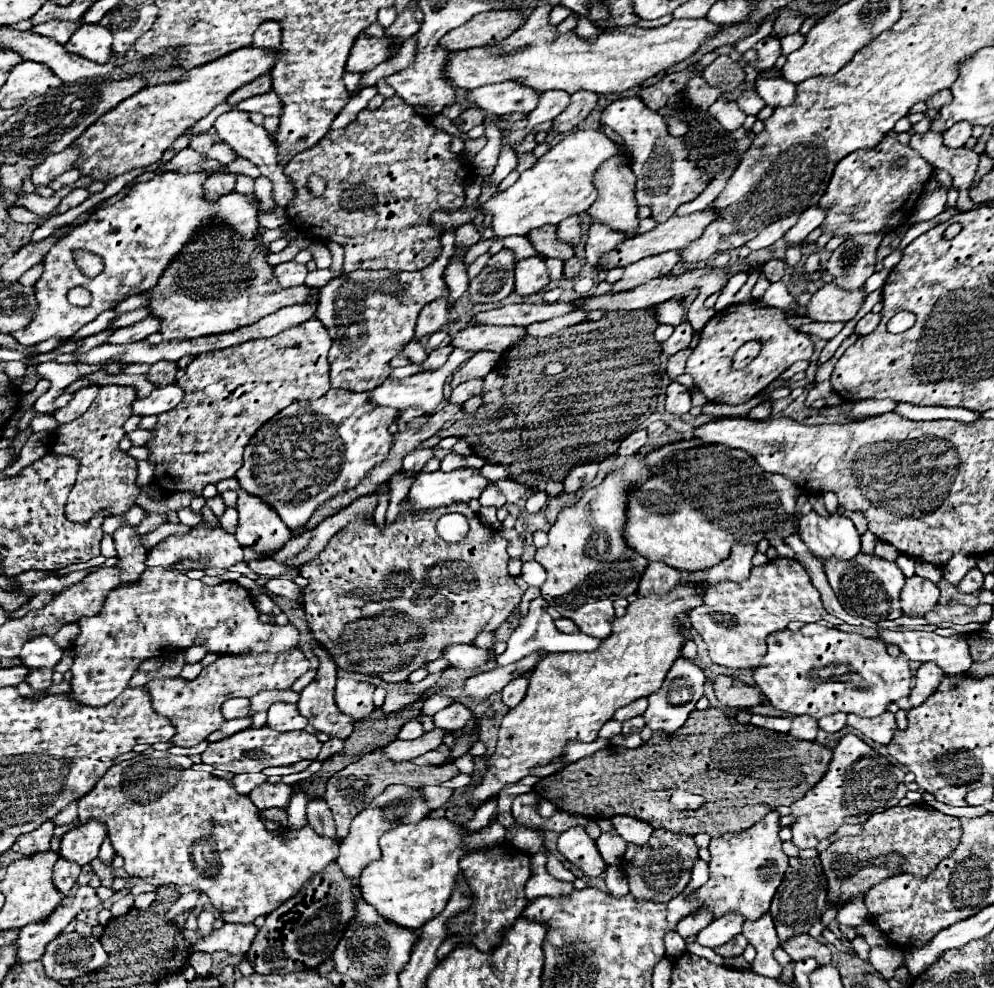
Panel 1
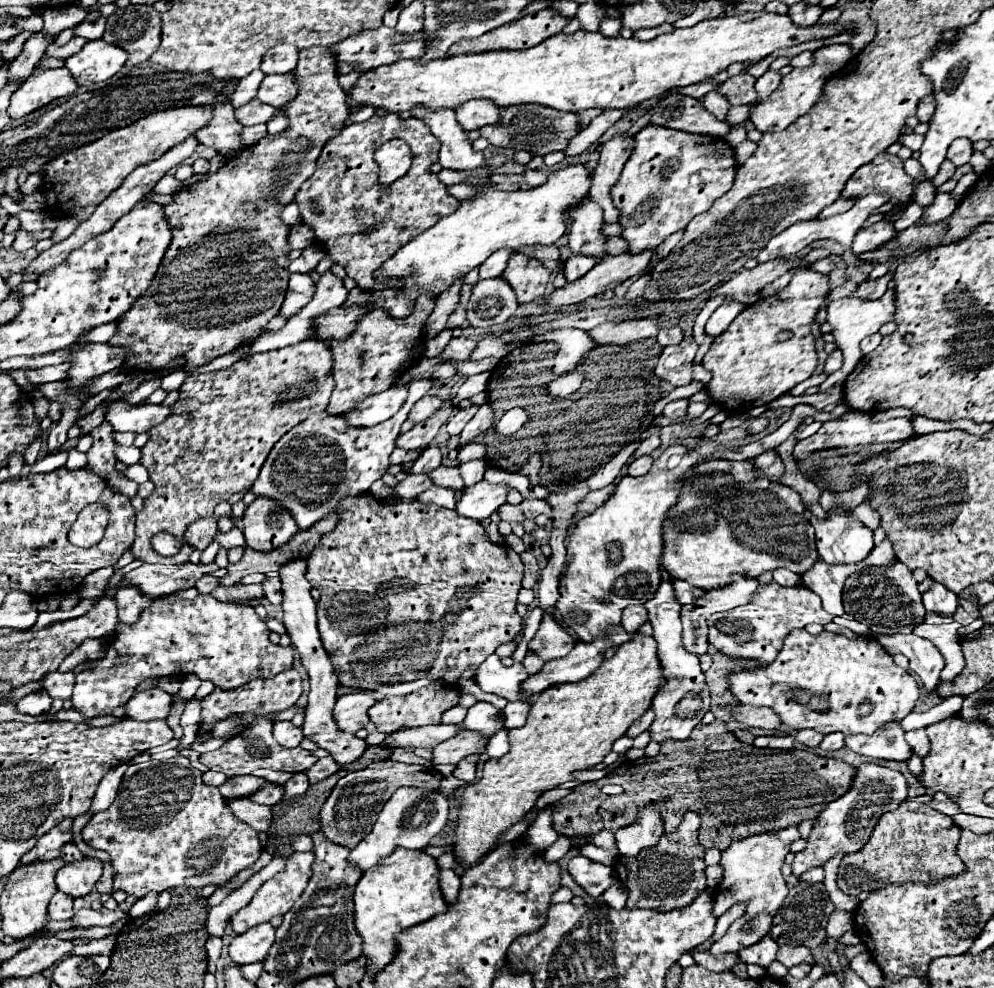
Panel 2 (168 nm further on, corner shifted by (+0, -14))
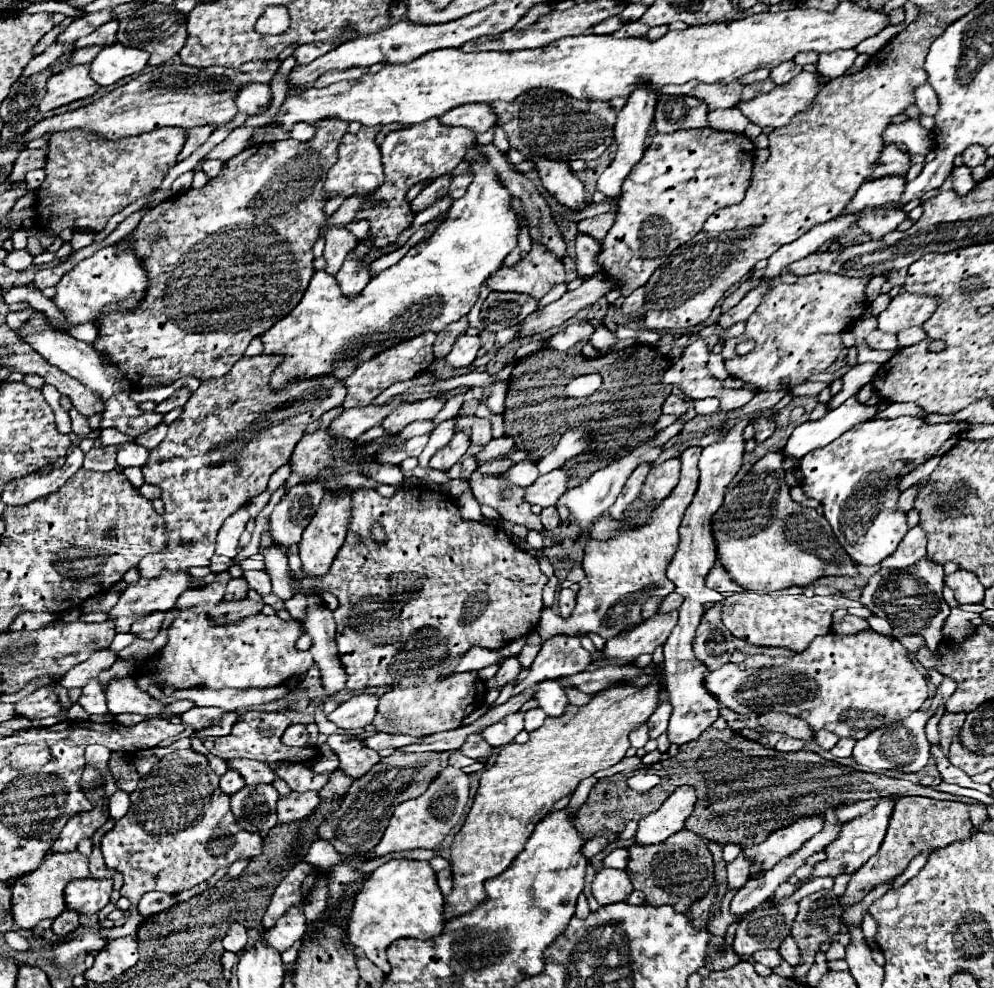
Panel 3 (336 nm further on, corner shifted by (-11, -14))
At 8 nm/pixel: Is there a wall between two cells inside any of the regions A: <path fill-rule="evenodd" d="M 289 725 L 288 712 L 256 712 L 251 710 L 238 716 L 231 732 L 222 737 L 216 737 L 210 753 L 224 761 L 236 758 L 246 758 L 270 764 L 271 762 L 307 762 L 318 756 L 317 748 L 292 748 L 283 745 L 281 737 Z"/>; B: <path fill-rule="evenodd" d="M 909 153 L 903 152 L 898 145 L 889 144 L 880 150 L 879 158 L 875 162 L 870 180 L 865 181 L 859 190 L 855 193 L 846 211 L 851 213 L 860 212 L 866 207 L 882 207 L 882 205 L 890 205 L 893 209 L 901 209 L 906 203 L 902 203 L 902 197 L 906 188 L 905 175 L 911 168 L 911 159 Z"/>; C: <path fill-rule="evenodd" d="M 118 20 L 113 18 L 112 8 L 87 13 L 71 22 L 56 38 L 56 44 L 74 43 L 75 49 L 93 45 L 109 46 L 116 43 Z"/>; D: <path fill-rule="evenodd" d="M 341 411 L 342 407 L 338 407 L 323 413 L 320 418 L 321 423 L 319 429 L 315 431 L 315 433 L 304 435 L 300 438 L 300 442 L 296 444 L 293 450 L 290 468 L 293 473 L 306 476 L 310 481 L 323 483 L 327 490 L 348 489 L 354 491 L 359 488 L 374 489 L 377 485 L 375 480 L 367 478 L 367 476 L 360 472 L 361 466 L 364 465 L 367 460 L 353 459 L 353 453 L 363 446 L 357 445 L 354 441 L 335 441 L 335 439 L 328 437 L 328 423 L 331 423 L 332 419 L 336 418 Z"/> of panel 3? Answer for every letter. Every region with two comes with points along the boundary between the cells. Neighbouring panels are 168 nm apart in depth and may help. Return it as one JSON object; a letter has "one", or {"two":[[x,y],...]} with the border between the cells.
{"A":"one","B":{"two":[[904,175],[902,173],[894,173],[870,179]]},"C":{"two":[[113,19],[107,21],[93,32],[82,35],[74,43]]},"D":"one"}

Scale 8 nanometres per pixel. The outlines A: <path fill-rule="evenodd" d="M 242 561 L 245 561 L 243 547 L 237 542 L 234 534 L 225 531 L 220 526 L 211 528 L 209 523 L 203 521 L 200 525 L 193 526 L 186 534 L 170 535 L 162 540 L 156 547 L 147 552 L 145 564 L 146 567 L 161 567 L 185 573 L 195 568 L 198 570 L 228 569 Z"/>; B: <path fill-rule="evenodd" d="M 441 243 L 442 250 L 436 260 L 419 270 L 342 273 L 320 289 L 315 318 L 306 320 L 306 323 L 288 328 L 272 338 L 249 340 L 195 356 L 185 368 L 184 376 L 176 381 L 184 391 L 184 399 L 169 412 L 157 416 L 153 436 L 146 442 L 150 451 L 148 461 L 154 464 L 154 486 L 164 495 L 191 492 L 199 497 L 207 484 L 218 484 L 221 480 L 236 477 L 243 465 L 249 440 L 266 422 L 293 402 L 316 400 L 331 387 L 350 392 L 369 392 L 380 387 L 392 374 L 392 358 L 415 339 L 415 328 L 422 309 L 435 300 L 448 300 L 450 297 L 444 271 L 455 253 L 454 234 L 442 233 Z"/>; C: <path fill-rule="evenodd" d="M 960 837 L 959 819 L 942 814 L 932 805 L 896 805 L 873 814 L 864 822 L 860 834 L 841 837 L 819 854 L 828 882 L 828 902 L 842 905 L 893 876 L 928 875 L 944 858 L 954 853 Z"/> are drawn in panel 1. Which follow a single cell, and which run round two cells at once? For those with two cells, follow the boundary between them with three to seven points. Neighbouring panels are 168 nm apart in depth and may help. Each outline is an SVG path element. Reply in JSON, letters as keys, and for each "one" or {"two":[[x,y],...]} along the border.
{"A":"one","B":{"two":[[315,316],[327,330],[332,342],[327,356],[331,386]]},"C":"one"}

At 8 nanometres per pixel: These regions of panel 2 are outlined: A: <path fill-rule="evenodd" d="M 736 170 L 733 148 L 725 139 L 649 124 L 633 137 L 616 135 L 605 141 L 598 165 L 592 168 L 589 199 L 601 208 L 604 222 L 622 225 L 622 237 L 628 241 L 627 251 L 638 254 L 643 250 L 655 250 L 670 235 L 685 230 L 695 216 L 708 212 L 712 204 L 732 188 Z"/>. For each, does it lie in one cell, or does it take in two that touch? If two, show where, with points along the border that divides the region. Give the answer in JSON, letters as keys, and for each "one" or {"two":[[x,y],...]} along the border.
{"A":{"two":[[633,137],[634,144],[630,155],[610,191],[612,202],[620,211],[619,221]]}}

